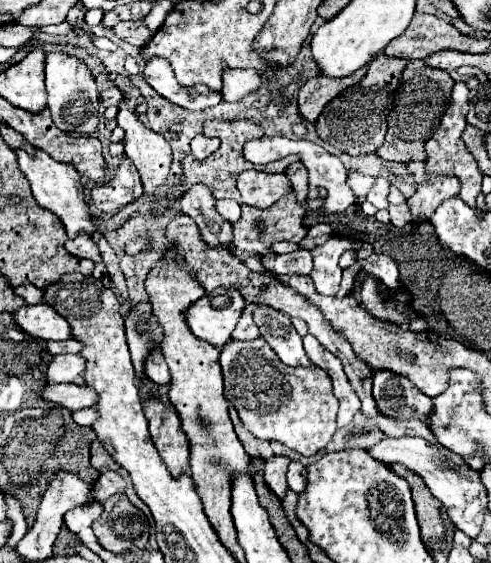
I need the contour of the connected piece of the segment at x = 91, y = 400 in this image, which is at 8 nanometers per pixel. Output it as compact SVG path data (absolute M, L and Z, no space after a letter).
M49 384L41 392L41 396L49 402L55 402L59 406L65 406L69 410L83 410L89 406L95 406L99 400L99 394L87 386L87 384Z

